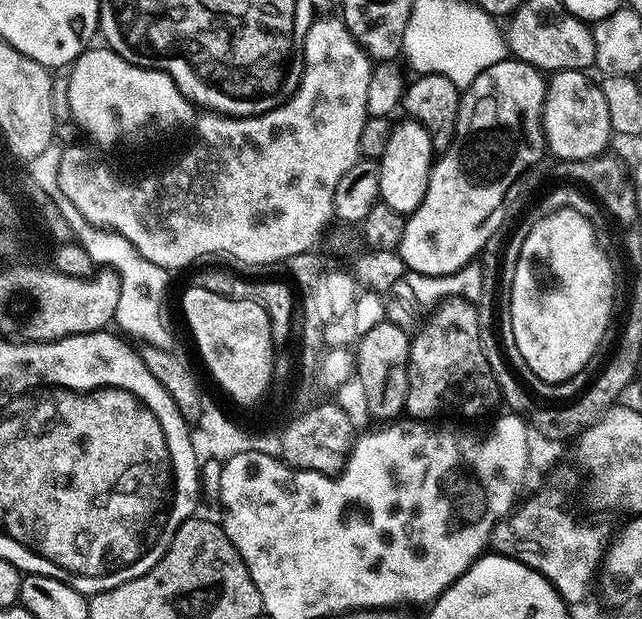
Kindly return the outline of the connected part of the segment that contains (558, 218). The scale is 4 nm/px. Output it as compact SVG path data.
M564 208L539 217L532 229L524 232L522 250L514 270L510 298L510 322L514 322L514 340L530 370L550 384L562 384L589 367L596 356L608 323L612 320L612 299L616 296L616 272L604 253L605 245L594 234L592 224L578 210Z

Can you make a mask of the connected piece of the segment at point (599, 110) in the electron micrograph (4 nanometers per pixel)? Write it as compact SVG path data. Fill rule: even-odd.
M566 70L553 72L547 81L548 97L544 100L544 139L549 153L561 160L593 160L596 156L605 155L608 139L613 139L614 133L610 126L610 114L606 111L606 98L602 94L600 84L588 77L587 71Z

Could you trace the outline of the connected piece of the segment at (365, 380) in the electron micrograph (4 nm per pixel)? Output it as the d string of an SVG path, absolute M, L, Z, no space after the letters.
M385 318L378 322L372 330L359 337L360 345L355 345L355 375L366 390L366 401L373 417L381 421L389 421L405 411L404 403L408 397L410 381L408 381L408 336L400 324L391 324Z

